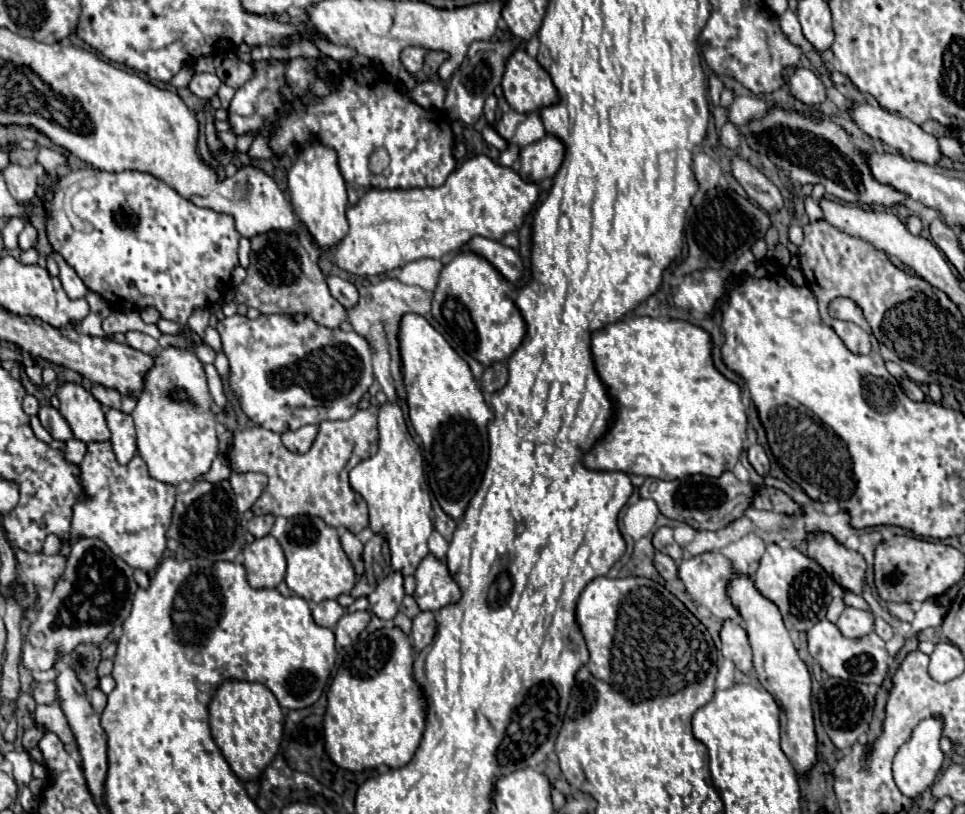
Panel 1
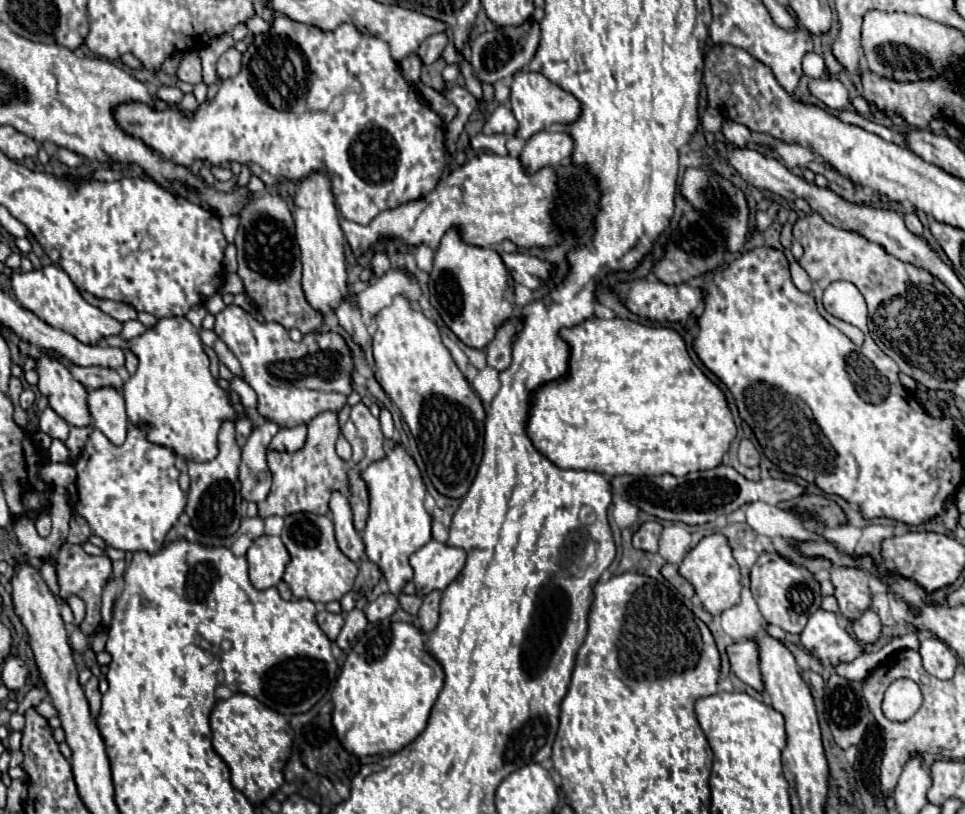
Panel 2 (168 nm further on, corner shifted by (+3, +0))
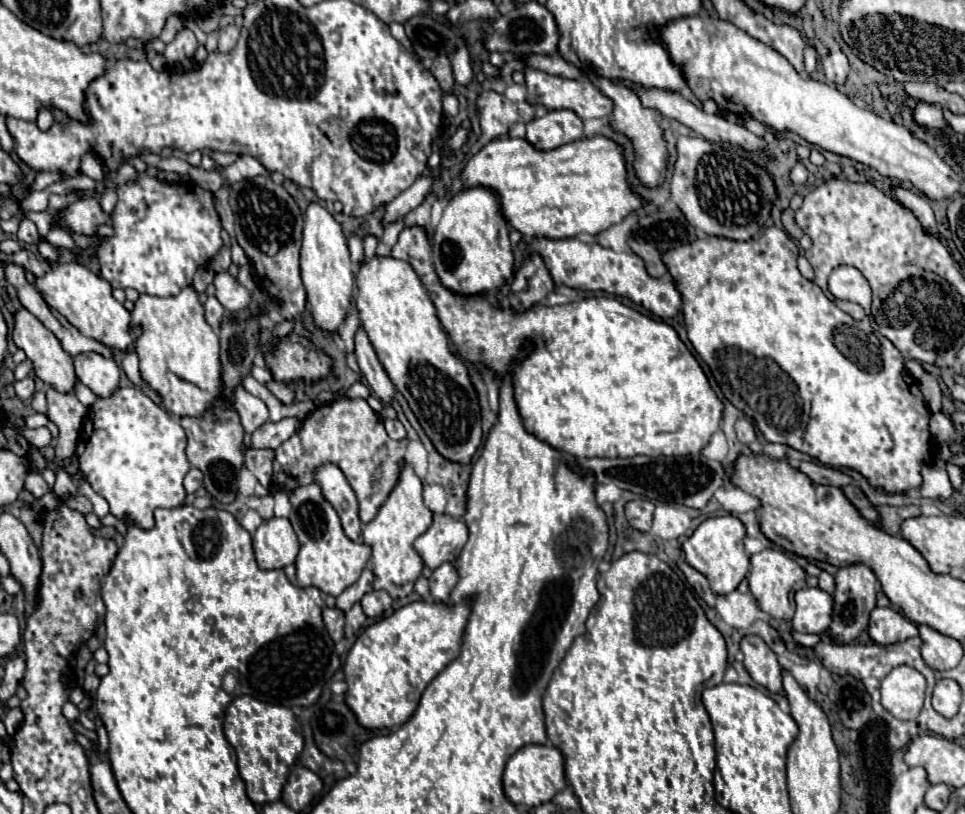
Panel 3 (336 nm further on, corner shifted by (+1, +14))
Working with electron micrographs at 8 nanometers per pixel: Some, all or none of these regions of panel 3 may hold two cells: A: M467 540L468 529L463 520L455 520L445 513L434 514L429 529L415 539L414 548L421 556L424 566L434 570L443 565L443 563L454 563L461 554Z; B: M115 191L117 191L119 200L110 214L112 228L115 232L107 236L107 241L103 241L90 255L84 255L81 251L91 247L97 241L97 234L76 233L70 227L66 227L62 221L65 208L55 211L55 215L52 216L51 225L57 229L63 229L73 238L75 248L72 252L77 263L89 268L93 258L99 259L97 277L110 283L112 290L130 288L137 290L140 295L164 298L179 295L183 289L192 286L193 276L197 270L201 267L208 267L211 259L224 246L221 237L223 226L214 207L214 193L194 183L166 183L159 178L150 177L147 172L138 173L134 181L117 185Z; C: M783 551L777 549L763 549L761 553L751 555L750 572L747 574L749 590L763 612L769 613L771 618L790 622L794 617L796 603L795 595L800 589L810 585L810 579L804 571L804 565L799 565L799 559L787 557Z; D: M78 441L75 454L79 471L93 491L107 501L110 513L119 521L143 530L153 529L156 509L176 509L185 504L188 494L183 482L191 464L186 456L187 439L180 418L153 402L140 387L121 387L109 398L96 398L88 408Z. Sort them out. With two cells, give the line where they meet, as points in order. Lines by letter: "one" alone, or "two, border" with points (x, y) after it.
A: one
B: one
C: one
D: one

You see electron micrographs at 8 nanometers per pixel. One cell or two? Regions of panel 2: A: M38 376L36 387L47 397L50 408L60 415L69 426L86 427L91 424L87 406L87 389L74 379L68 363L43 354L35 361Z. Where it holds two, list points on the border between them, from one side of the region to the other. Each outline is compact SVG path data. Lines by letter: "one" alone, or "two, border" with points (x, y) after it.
A: one

